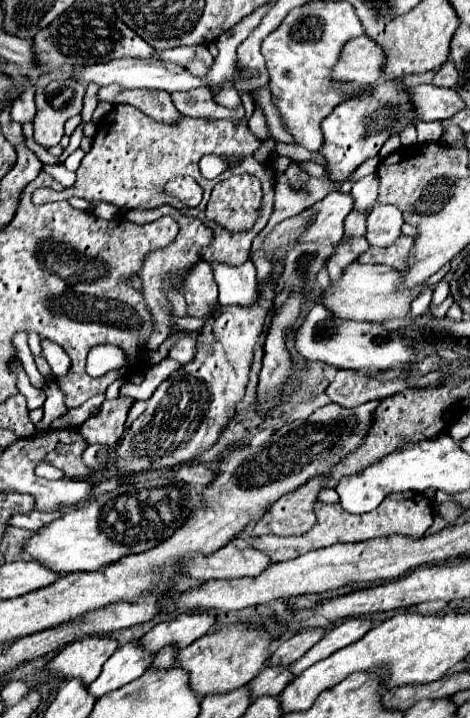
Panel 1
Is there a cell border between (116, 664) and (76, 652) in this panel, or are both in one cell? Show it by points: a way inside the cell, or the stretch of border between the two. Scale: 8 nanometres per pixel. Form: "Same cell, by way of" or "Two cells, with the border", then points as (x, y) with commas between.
Two cells, with the border (88, 686), (99, 677), (107, 659), (120, 646)

